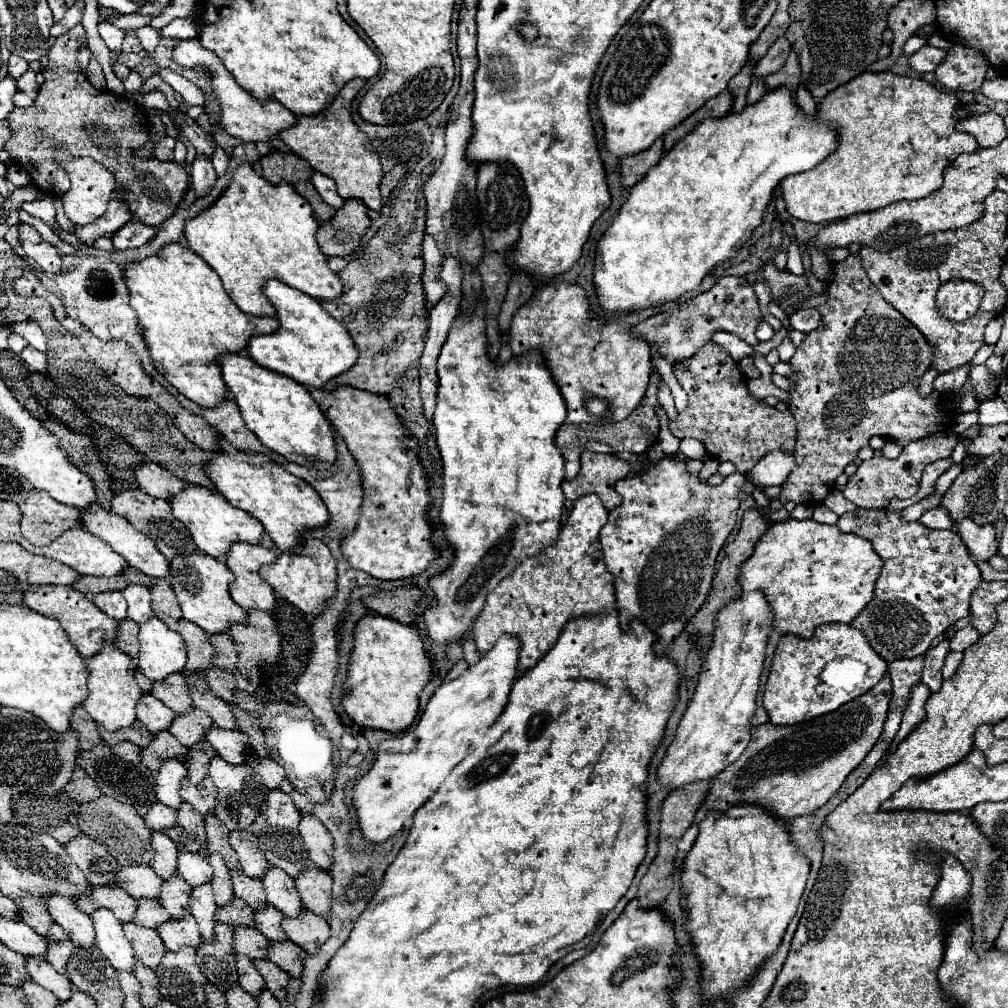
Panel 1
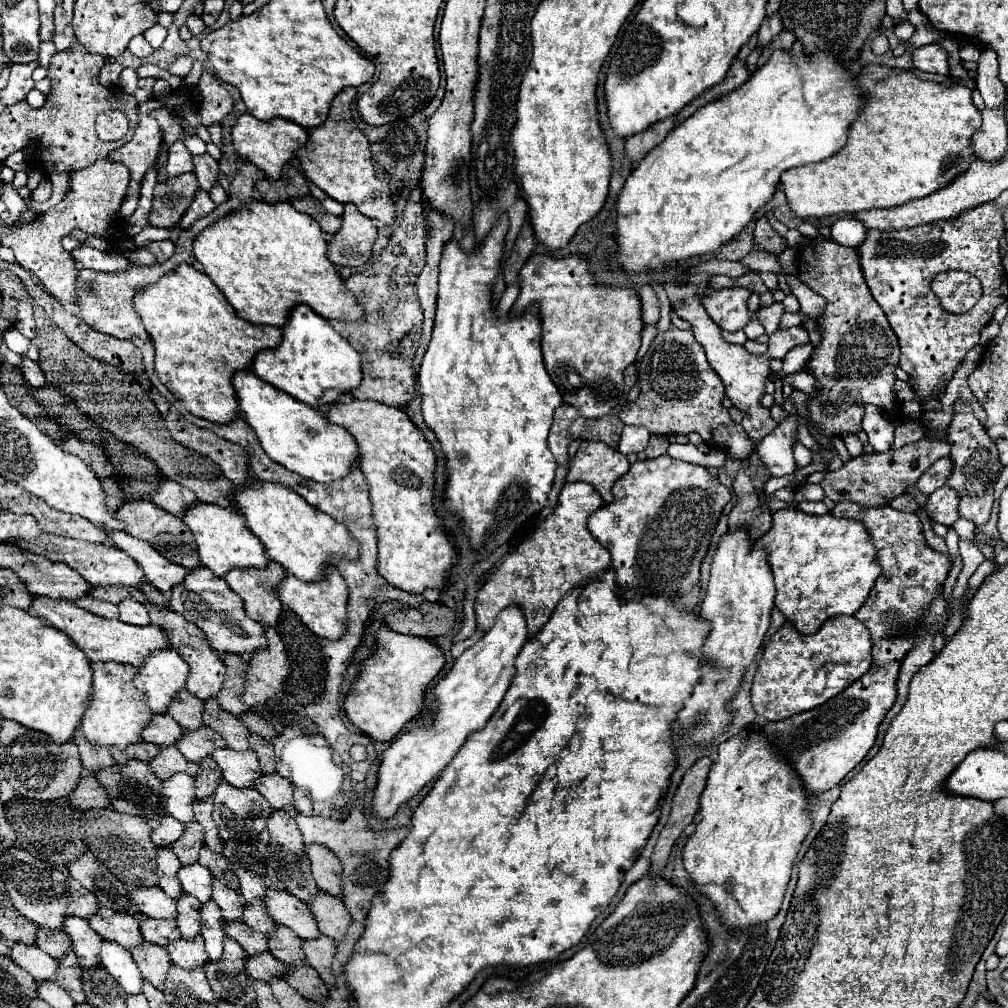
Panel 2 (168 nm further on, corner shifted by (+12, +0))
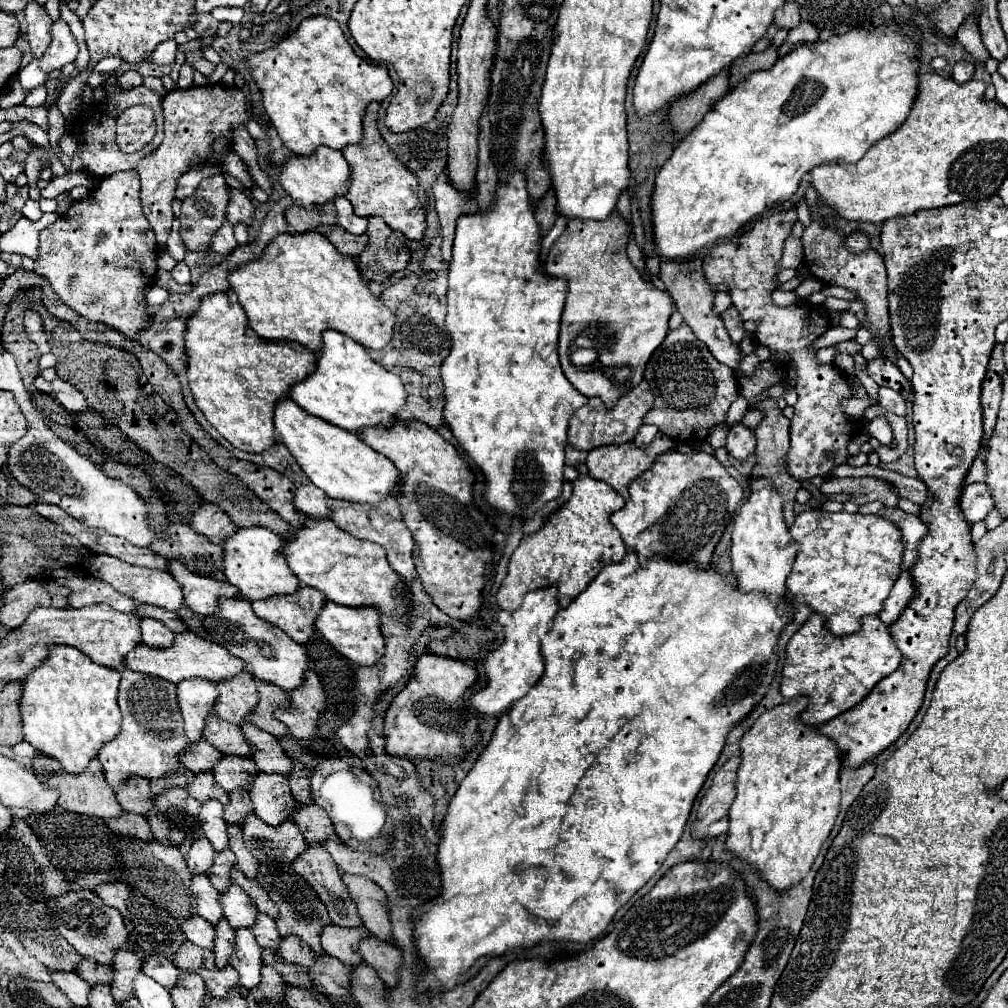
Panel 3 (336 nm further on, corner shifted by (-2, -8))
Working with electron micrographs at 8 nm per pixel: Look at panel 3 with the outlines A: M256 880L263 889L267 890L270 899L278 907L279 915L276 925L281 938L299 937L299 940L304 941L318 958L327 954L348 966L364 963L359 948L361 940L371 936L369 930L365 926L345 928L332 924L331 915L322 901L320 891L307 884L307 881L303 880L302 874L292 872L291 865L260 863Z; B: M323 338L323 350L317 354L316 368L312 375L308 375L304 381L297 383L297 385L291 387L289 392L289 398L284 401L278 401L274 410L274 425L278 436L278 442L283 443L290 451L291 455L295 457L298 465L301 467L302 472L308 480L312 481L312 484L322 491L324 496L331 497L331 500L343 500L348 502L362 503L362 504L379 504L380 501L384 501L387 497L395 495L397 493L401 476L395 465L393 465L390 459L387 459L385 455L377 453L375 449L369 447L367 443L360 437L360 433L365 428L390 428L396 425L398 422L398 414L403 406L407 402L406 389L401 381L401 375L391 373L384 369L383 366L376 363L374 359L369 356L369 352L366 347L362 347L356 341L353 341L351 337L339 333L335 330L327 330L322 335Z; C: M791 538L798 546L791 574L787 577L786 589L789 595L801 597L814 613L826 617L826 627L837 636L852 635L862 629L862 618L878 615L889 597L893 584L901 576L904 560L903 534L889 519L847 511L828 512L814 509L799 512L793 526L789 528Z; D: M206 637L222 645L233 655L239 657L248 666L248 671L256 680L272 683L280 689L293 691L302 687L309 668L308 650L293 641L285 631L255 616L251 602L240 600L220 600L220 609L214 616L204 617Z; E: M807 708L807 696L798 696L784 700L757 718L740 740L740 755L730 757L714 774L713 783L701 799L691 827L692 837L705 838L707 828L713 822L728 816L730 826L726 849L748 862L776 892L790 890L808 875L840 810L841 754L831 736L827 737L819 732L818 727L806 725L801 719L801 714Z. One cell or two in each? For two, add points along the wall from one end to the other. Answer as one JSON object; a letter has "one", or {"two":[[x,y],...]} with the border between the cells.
{"A":{"two":[[332,924],[327,925],[320,932],[319,936],[321,947],[325,953]]},"B":{"two":[[289,398],[309,413],[344,430],[359,434]]},"C":"one","D":"one","E":{"two":[[740,755],[734,783],[735,795],[728,808],[728,815]]}}

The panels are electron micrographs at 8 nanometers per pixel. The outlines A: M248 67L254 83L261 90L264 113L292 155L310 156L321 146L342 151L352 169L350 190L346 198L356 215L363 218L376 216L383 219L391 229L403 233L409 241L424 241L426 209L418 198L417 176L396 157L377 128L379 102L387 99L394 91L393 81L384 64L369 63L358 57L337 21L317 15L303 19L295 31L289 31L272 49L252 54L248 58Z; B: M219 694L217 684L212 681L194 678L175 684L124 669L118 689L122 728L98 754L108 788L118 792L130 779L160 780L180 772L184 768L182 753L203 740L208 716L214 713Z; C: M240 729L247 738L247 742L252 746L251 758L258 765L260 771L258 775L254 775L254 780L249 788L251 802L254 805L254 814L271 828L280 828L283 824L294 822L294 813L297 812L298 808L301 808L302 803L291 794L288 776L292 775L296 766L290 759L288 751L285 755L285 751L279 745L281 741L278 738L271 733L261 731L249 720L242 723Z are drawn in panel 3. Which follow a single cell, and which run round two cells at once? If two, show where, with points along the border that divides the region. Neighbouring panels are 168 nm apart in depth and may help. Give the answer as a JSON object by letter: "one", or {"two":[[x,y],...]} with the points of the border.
{"A":{"two":[[378,102],[373,101],[365,108],[361,140],[341,150]]},"B":{"two":[[177,684],[175,691],[178,709],[182,717],[184,732],[192,743]]},"C":{"two":[[260,772],[277,772],[287,777]]}}

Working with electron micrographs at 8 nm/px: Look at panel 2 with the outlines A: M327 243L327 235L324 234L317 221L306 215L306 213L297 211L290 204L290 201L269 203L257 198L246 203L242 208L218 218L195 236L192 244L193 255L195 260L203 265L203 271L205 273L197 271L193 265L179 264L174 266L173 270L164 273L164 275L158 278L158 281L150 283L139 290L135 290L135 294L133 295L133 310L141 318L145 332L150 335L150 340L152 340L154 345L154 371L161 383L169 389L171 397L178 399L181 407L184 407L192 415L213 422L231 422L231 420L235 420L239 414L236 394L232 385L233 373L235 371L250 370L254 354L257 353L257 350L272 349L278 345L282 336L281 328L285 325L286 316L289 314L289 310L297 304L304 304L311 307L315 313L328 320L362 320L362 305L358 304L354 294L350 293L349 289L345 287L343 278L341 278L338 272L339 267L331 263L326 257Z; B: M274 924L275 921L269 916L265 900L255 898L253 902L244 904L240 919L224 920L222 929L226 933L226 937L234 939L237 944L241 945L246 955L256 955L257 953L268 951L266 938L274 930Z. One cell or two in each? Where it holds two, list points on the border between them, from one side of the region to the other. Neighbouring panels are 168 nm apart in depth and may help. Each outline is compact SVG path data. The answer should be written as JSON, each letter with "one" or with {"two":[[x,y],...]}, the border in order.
{"A":{"two":[[205,272],[239,316],[253,323],[273,324],[281,327]]},"B":{"two":[[239,919],[253,929],[266,936]]}}

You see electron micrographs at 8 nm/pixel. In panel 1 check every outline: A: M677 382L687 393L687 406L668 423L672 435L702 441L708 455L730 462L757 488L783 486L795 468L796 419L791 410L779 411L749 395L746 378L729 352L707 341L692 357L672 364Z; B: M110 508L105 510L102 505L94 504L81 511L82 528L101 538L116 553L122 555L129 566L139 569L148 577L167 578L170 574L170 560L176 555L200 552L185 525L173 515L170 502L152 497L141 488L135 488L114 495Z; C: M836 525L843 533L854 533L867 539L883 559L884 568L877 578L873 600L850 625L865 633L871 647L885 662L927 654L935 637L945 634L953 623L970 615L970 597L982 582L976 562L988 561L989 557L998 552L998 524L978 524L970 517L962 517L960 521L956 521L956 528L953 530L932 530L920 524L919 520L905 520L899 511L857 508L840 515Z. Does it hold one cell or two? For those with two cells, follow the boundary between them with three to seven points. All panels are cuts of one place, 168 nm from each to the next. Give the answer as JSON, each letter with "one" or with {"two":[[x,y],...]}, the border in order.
{"A":{"two":[[792,452],[781,449],[767,452],[754,465],[747,476]]},"B":{"two":[[111,509],[122,516],[136,530],[148,536],[169,560]]},"C":{"two":[[956,528],[955,530],[975,562]]}}

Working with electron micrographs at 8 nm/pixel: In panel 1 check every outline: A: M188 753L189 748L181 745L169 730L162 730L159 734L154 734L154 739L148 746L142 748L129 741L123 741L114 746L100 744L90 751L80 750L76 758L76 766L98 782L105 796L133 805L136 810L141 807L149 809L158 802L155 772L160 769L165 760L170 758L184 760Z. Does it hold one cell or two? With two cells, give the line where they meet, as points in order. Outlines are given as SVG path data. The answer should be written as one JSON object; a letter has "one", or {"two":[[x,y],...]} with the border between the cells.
{"A":{"two":[[142,748],[139,755],[140,761],[154,772]]}}

